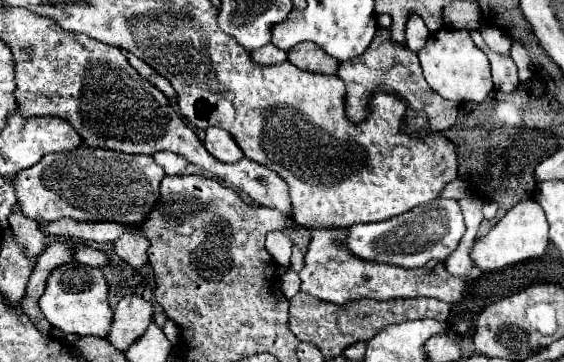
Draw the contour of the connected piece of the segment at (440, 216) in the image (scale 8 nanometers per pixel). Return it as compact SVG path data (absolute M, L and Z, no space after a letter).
M437 199L429 205L397 215L381 223L357 223L347 227L345 247L355 257L375 263L389 263L403 269L419 269L427 261L437 259L445 261L459 245L459 239L465 235L465 223L459 205L453 199Z

